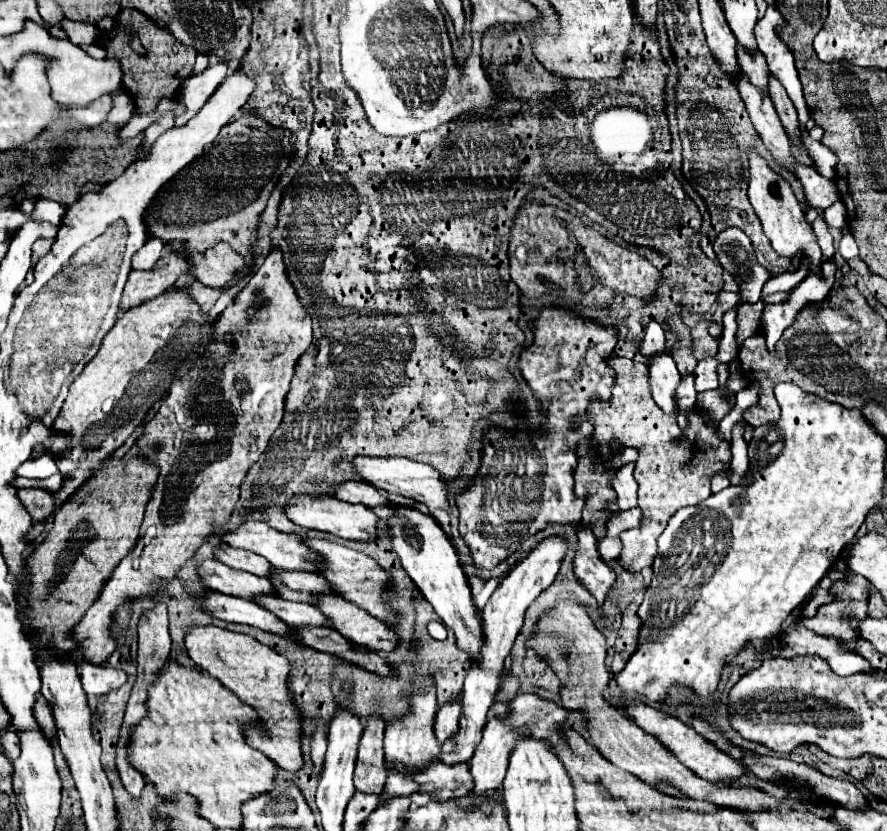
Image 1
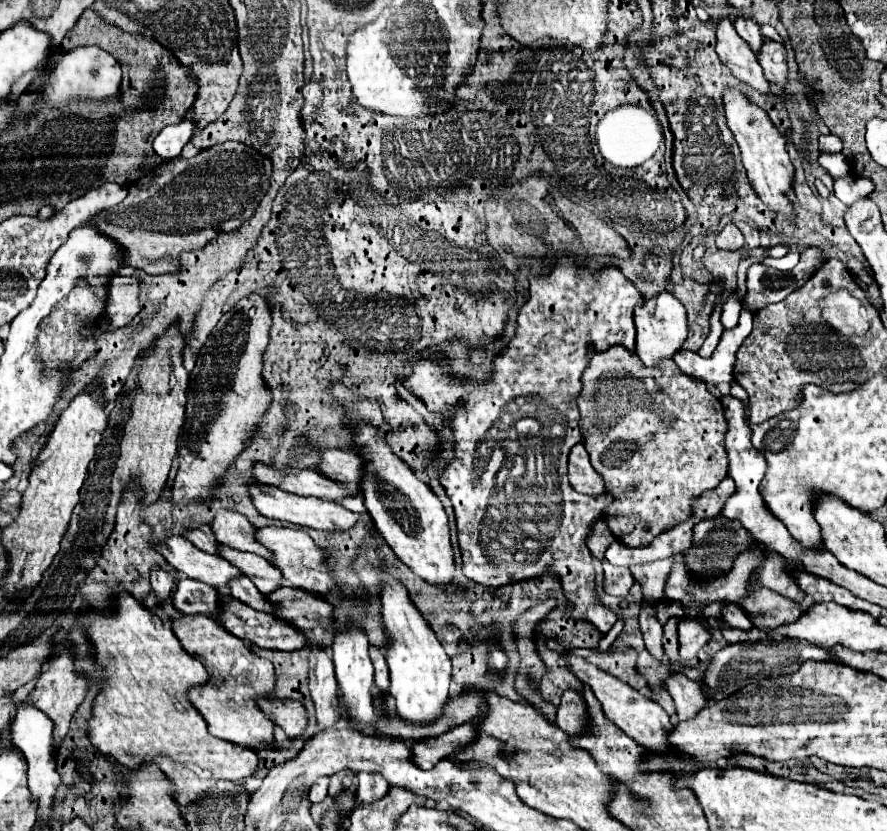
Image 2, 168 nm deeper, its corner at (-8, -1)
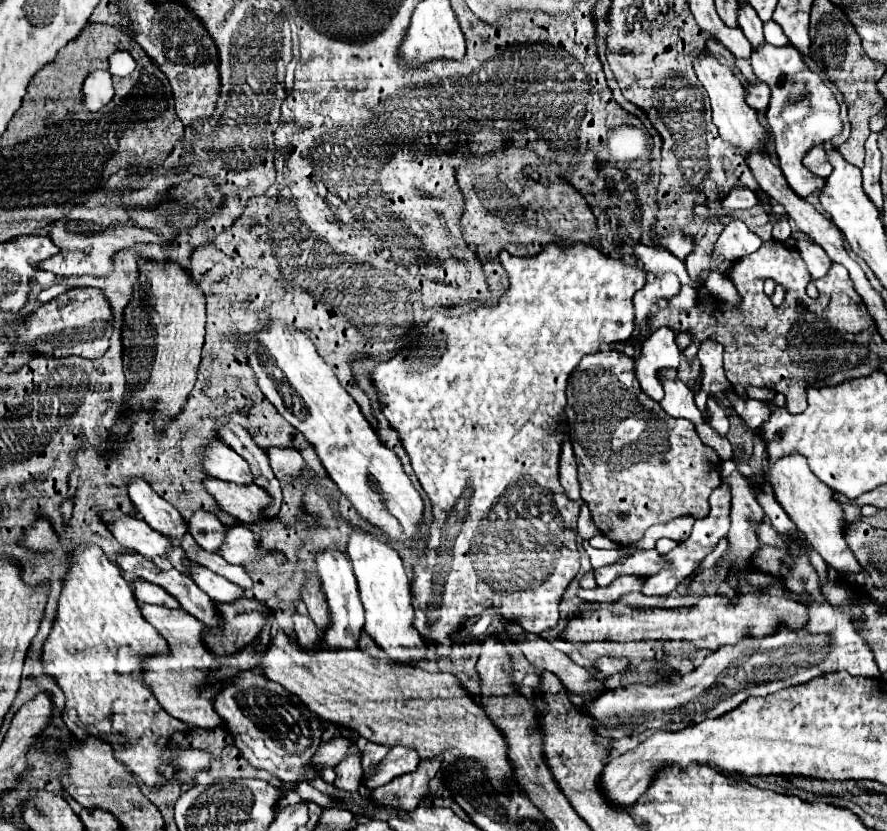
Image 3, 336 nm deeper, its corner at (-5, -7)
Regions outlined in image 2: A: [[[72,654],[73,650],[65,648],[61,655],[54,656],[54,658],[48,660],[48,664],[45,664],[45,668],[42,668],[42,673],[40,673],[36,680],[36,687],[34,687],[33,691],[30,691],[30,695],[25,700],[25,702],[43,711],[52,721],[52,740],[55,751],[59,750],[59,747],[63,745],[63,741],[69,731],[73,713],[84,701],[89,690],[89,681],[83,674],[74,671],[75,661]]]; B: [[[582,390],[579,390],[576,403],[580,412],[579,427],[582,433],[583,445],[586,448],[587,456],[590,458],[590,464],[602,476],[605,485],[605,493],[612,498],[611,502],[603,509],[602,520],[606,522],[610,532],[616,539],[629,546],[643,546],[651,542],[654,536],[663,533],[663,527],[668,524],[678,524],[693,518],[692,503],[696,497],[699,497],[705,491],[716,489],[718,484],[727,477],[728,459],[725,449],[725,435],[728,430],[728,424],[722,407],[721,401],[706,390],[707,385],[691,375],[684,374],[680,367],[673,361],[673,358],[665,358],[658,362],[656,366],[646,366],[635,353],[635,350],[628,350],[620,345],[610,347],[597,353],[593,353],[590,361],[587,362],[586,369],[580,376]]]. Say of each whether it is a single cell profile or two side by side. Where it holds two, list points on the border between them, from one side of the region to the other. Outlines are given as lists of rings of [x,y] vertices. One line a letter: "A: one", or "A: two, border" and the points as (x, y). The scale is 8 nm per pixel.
A: one
B: one

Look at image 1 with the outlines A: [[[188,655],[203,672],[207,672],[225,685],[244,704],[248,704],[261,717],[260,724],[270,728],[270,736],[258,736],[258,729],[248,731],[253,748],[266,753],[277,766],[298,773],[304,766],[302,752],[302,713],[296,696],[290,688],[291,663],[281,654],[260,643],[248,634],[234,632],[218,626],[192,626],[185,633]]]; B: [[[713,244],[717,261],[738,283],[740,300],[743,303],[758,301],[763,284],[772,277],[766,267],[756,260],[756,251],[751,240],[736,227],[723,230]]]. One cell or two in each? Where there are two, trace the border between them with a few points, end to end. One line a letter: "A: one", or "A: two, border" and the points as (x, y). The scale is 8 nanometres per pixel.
A: one
B: one

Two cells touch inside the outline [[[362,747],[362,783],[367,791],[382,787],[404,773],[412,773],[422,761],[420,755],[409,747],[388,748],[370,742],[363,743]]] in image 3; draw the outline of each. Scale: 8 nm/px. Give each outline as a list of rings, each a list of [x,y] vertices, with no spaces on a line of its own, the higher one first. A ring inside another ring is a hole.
[[[363,743],[363,756],[361,757],[362,769],[364,772],[371,771],[378,763],[381,763],[389,748],[387,746],[379,746],[375,743]]]
[[[404,746],[389,748],[387,755],[371,771],[364,772],[362,783],[367,791],[382,787],[395,777],[412,773],[421,763],[420,755],[415,750]]]

